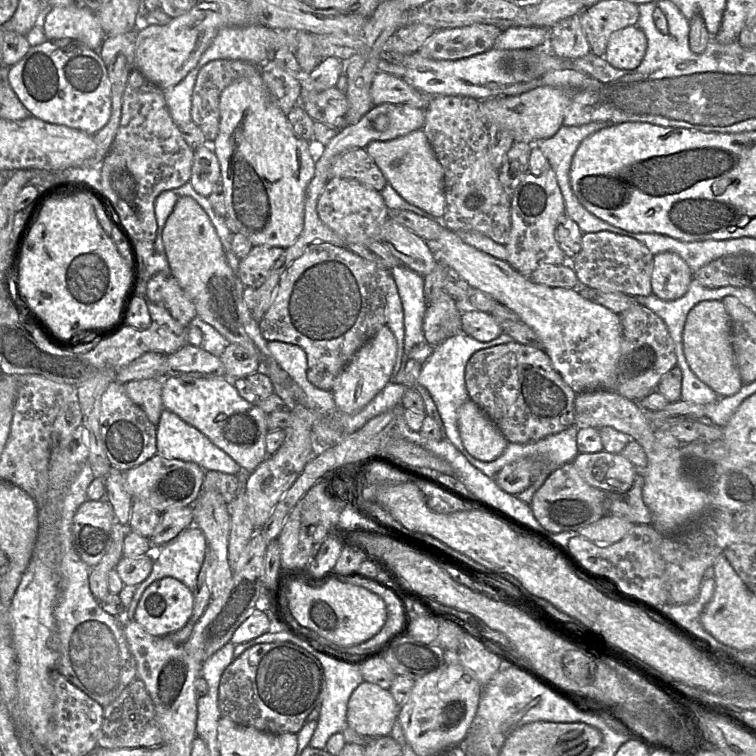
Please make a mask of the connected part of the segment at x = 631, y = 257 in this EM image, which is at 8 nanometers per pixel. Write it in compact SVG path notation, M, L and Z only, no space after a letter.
M611 232L585 233L578 255L570 260L580 287L618 292L629 296L652 294L653 255L638 240Z

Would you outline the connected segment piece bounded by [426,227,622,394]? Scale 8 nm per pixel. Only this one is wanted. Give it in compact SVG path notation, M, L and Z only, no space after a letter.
M446 227L442 228L437 240L426 243L437 261L446 265L470 288L486 293L499 304L514 311L519 316L520 322L529 326L538 335L554 369L577 394L594 390L615 390L622 333L618 314L584 298L578 289L550 288L531 282L527 276L517 272L506 261L496 259L464 243L455 232Z

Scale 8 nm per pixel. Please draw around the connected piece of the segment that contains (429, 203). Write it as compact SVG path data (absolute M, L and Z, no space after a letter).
M422 130L389 141L373 141L365 149L388 184L406 202L442 221L446 210L444 171Z

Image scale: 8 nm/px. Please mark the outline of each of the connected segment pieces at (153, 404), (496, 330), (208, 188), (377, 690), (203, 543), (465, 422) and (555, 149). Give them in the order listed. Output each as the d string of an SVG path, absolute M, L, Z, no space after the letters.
M151 378L132 380L124 384L127 396L145 412L149 420L157 426L163 412L163 379Z
M468 309L461 315L461 332L480 342L489 342L503 334L503 328L490 313Z
M204 145L194 152L189 182L200 195L209 197L220 182L220 164L211 145Z
M363 681L349 698L347 724L362 735L390 735L399 709L388 689Z
M191 525L190 527L187 527L182 532L180 532L167 544L159 547L160 555L158 559L154 561L150 575L137 585L130 606L128 607L128 611L126 610L124 615L117 615L116 617L124 620L133 620L134 612L143 592L151 583L158 579L164 577L173 577L184 583L192 590L196 588L198 575L203 565L207 549L207 540L203 531L195 525Z
M471 399L458 410L458 429L466 450L480 461L497 459L509 443L498 426Z
M591 122L580 126L562 125L555 135L539 140L533 145L542 151L554 170L563 197L565 213L574 222L579 216L583 217L582 213L587 209L581 205L571 188L570 169L573 156L583 140L609 125L614 124Z

